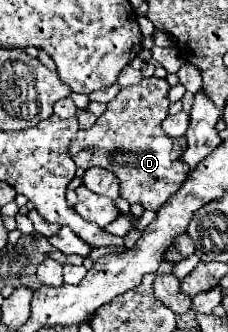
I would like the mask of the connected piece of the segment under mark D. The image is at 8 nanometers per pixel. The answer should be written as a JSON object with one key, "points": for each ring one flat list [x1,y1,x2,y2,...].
{"points":[[143,78,139,84,121,88,107,110,89,130,79,130,71,140,71,156,83,170,93,166,111,170,121,182,121,198,129,204,139,202,147,210,159,210,187,180,187,164,179,160,183,140,165,136,161,122,167,118,169,84,163,78]]}

